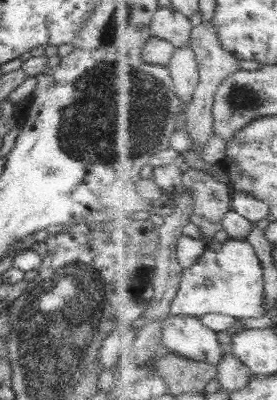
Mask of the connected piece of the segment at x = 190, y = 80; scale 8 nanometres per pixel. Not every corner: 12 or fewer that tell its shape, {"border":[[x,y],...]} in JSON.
{"border":[[190,43],[175,50],[169,69],[175,91],[192,102],[199,64]]}

